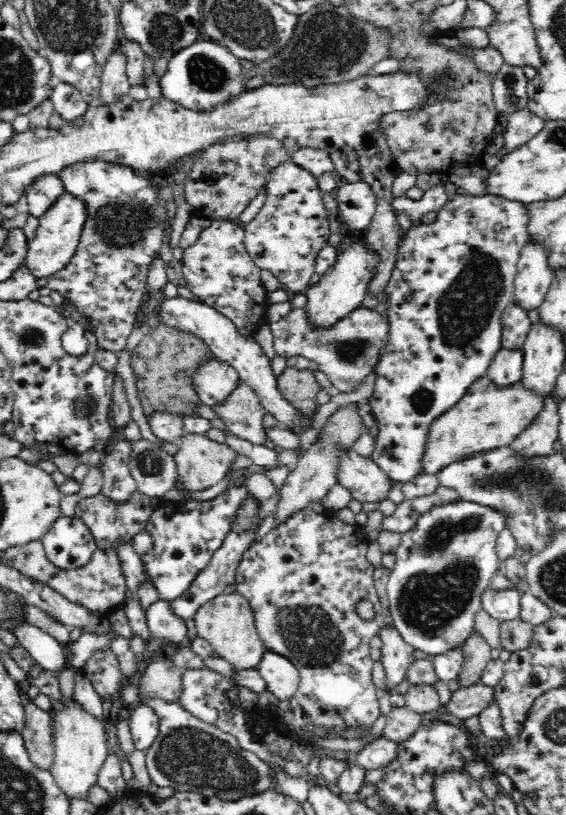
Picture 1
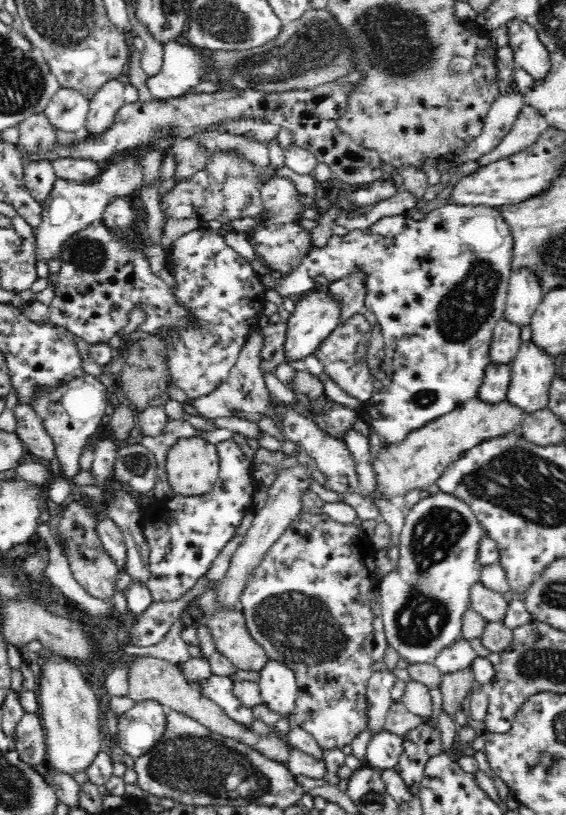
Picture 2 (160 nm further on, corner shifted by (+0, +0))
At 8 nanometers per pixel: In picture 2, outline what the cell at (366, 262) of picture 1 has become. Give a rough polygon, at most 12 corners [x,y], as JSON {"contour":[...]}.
{"contour":[[328,288],[296,297],[287,362],[313,355],[338,328],[342,303]]}

